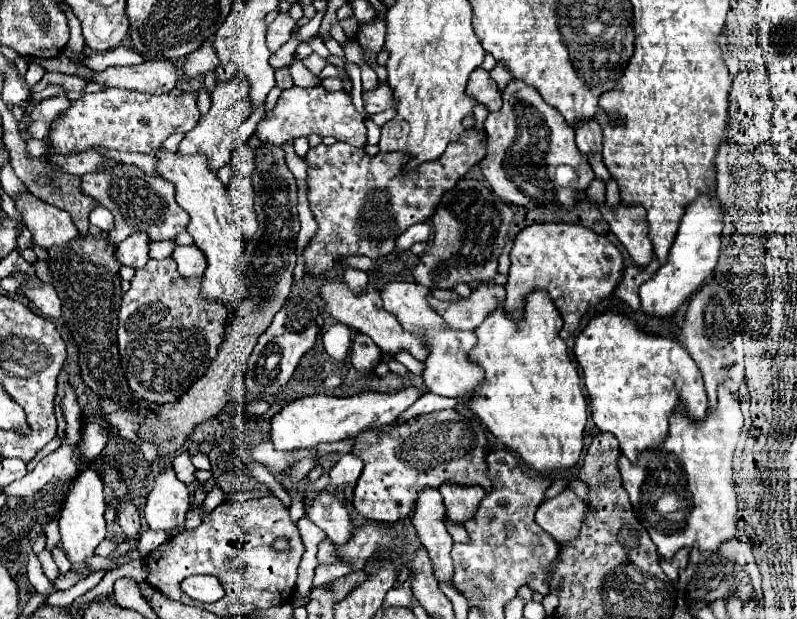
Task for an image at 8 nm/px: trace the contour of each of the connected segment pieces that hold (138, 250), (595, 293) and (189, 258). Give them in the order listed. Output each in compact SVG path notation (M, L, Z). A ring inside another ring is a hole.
M140 231L122 241L116 247L116 261L132 269L142 269L148 263L148 235Z
M534 223L524 227L514 239L510 261L512 265L504 285L504 307L508 315L516 321L516 317L522 315L524 295L534 289L546 289L564 319L564 327L560 331L562 339L568 339L578 329L580 319L586 315L590 305L600 303L616 289L624 269L622 255L614 243L588 227L572 223Z
M180 245L174 249L172 259L178 263L178 271L186 277L202 277L206 271L206 259L194 245Z

